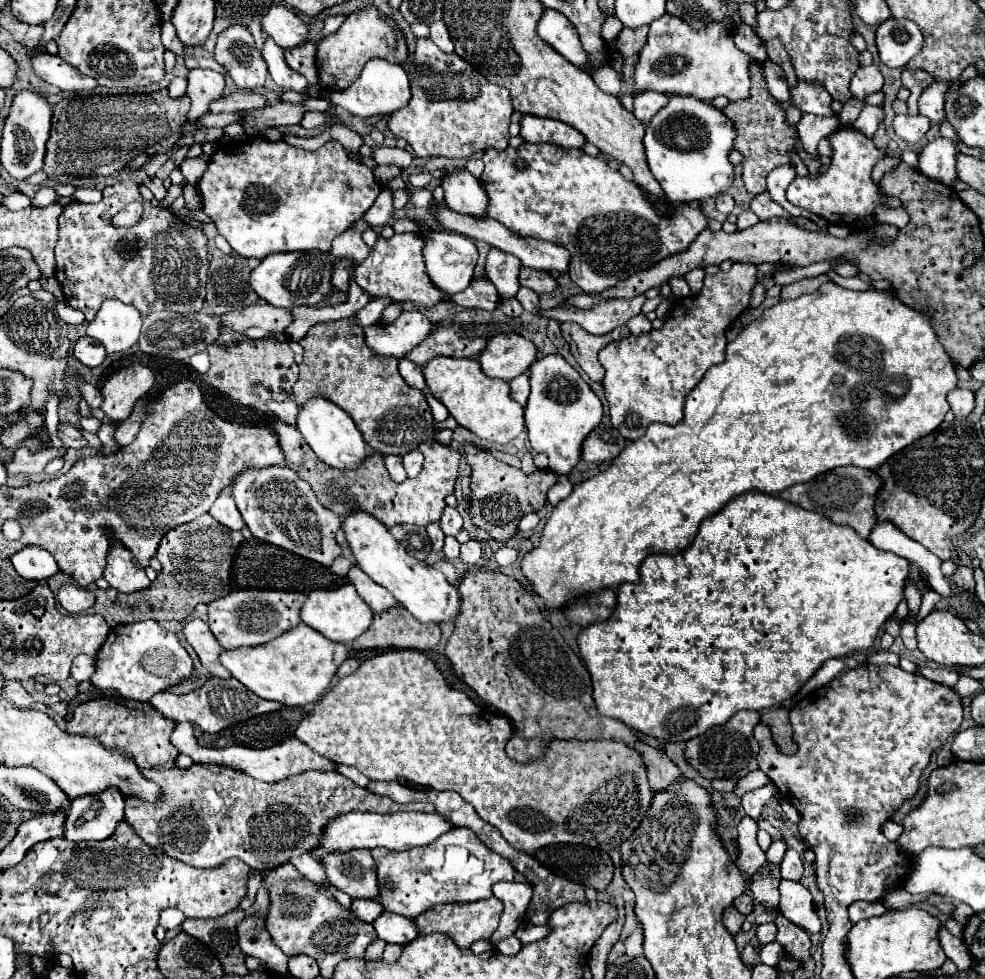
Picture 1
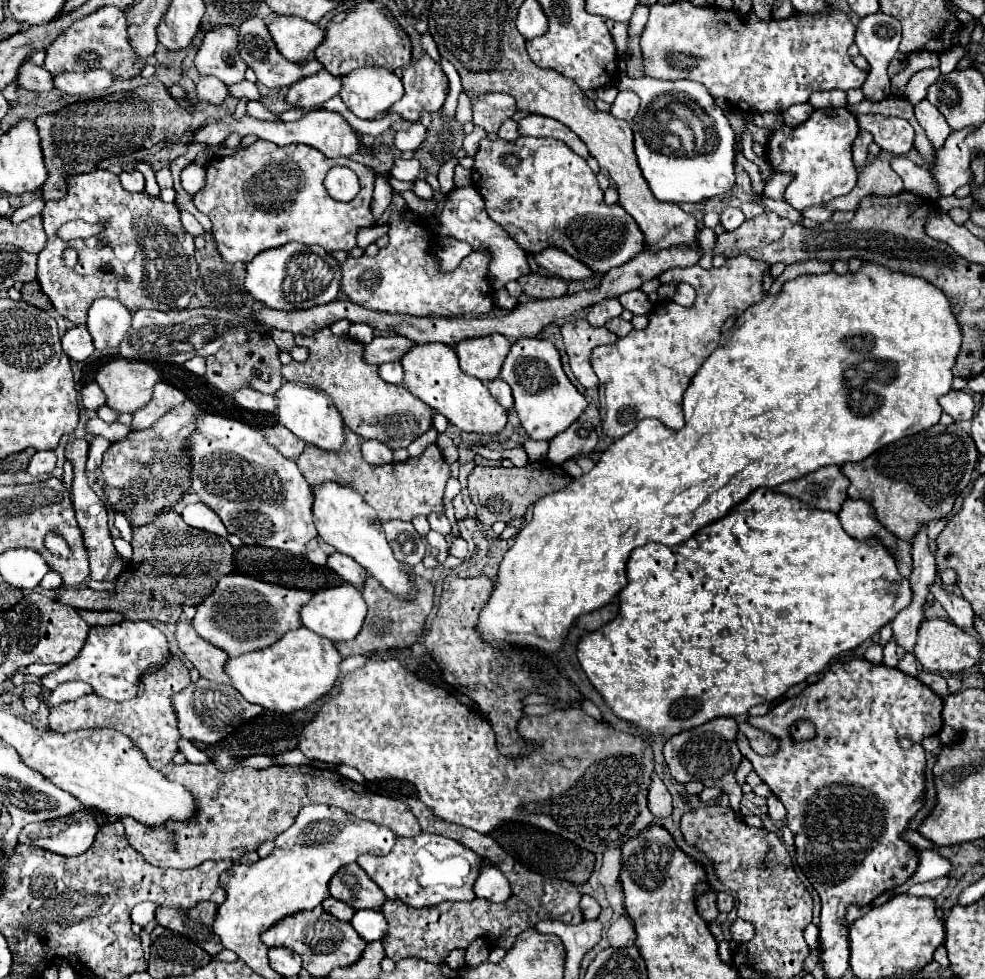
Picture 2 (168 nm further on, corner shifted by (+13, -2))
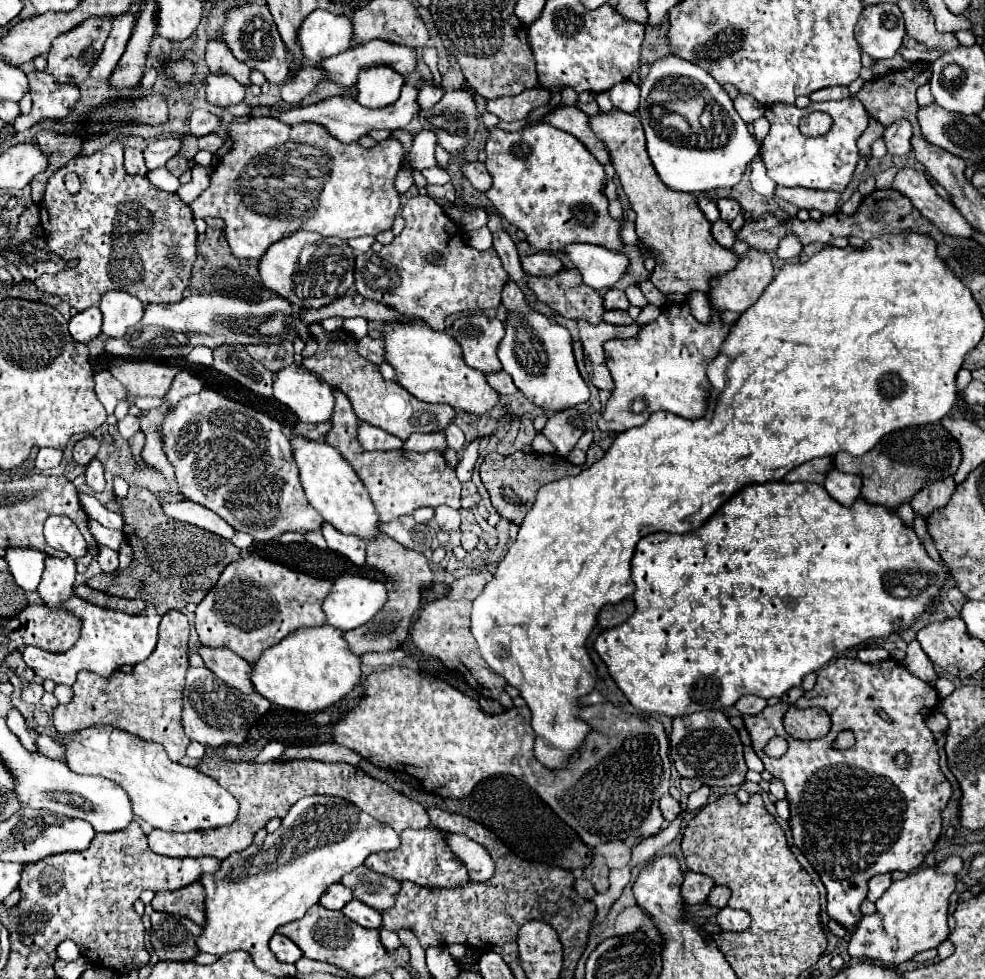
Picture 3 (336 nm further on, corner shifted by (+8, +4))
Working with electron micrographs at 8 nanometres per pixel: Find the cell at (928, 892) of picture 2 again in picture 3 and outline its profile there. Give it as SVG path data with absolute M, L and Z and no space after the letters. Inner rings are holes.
M957 853L945 855L945 859L939 863L939 871L941 873L953 873L953 875L957 875L961 869L963 869L963 859Z

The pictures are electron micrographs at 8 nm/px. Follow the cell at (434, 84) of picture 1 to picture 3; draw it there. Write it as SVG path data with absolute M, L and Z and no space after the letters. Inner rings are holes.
M533 89L533 91L523 91L515 97L499 97L499 99L491 99L487 101L487 111L495 113L497 117L501 117L503 121L511 123L511 121L521 121L527 119L529 113L535 107L547 105L551 101L551 91L547 89Z

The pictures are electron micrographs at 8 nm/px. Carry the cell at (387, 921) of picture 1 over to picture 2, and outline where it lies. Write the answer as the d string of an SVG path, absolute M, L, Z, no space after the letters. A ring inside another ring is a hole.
M380 909L356 911L350 923L364 941L382 941L382 937L386 935L386 929L388 929L386 919Z

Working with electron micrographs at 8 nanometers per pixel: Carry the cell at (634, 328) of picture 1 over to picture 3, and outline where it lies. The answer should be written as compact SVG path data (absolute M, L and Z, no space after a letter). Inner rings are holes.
M605 311L603 321L613 323L613 325L631 325L633 323L633 319L629 317L627 311Z

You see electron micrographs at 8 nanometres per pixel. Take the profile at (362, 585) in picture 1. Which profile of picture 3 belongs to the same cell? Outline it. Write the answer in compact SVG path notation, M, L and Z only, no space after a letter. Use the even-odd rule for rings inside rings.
M327 521L321 525L321 531L331 551L345 555L355 565L365 565L365 541L363 539L359 539L357 535L343 535L339 529L331 527L331 523Z

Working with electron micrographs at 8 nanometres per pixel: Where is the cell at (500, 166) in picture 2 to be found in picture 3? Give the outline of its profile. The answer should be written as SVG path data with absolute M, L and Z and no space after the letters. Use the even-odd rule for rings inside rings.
M533 125L533 127L525 127L525 129L521 129L521 131L515 131L515 133L507 133L507 131L501 131L501 129L491 129L491 131L489 131L489 137L487 137L487 147L485 147L485 151L487 151L485 167L487 167L487 171L493 175L493 185L491 185L491 189L487 191L487 197L489 197L489 201L493 203L493 207L497 209L497 213L501 213L511 225L515 225L517 229L521 229L521 231L527 235L527 241L529 241L531 247L535 247L537 251L551 251L551 253L561 251L563 247L567 247L567 245L571 245L571 243L595 243L595 245L601 245L601 247L611 249L611 251L621 251L621 249L623 249L623 243L621 243L621 239L619 239L619 229L621 229L621 223L623 223L625 219L613 221L613 219L609 217L607 197L605 197L605 193L603 193L603 189L605 189L605 171L603 171L603 165L587 151L587 147L583 147L583 143L581 143L577 137L573 137L571 133L565 133L565 131L561 131L561 129L555 129L555 127L551 127L551 125Z

